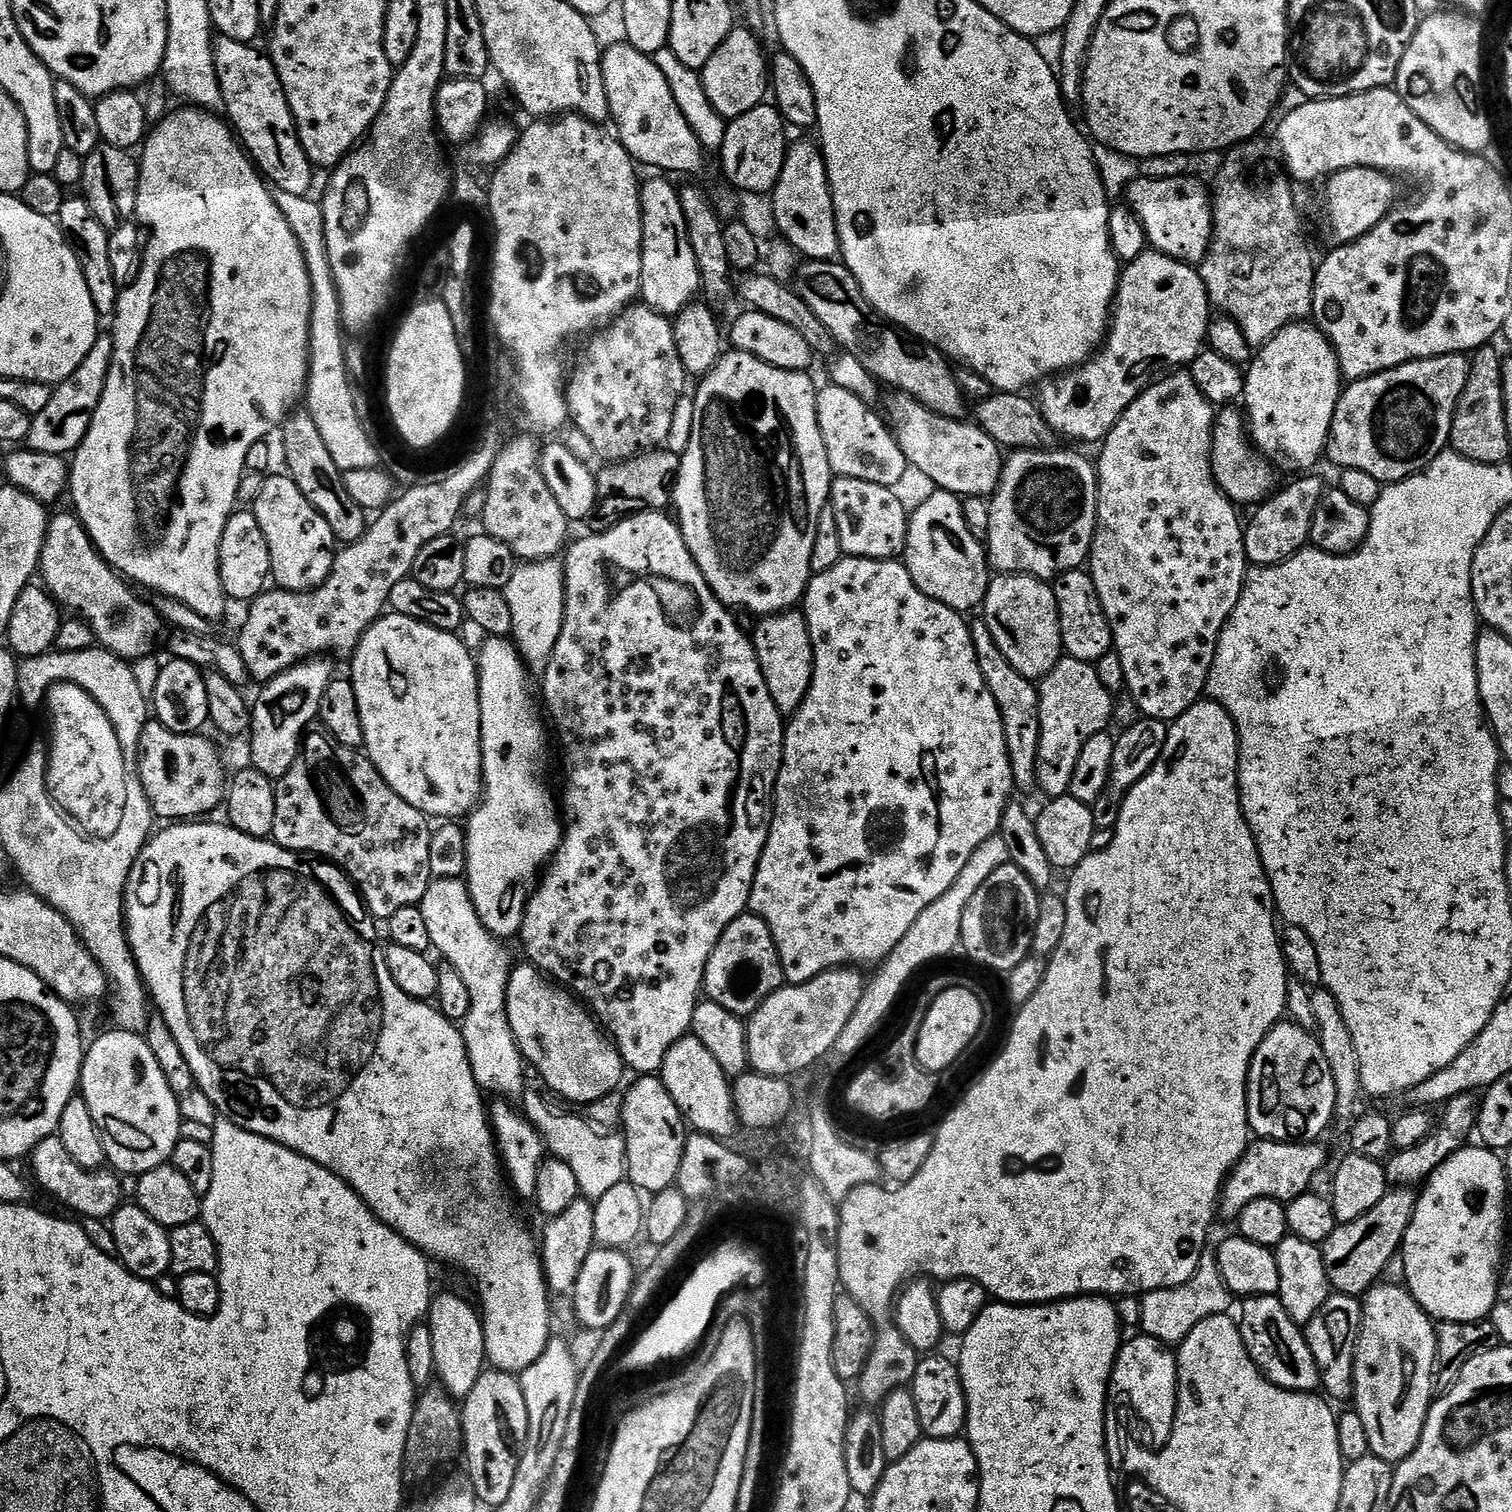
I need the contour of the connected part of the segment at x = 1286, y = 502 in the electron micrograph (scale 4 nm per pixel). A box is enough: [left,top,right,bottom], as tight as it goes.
[1244,476,1326,567]

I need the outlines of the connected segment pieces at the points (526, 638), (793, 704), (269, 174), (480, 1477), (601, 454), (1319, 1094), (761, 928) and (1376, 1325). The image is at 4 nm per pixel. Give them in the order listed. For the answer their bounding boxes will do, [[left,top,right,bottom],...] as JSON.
[[502,558,564,669],[750,610,812,713],[212,38,314,195],[462,1370,528,1510],[568,302,686,462],[1248,1022,1338,1142],[703,914,785,1018],[1354,1284,1437,1466]]

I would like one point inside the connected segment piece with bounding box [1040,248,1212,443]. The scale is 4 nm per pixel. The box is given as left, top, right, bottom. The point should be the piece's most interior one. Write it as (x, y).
(1161, 313)

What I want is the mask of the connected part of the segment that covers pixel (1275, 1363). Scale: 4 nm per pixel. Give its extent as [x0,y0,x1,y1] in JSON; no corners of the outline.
[1238,1295,1320,1393]

